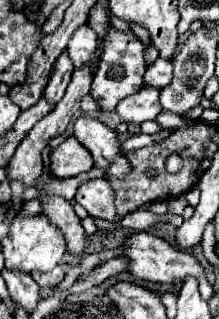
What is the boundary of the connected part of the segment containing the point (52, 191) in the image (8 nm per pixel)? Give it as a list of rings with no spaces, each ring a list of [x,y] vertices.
[[[93,167],[88,172],[80,173],[78,176],[66,178],[62,180],[53,179],[46,187],[46,193],[50,195],[62,196],[68,201],[72,201],[76,195],[78,187],[90,180],[96,178],[104,178],[105,170]]]

